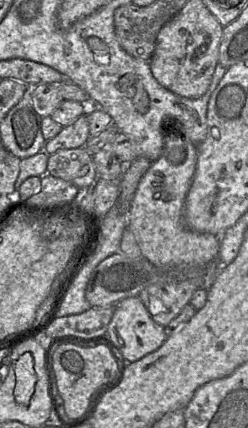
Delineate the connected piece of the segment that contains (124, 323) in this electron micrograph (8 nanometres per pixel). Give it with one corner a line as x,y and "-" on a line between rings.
134,296
122,299
115,305
106,336
113,343
121,357
128,363
132,363
162,346
167,338
164,327
151,318
140,298

